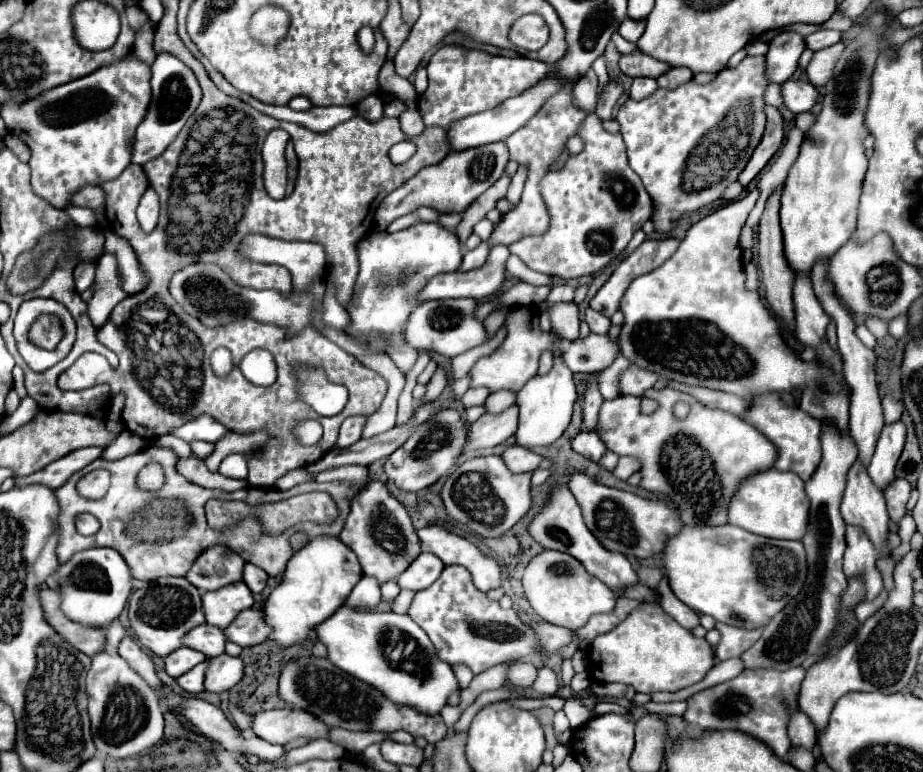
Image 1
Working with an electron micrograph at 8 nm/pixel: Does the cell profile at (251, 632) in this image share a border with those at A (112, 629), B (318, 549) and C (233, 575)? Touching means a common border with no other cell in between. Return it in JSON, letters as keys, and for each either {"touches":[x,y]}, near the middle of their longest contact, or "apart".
{"A":"apart","B":{"touches":[267,621]},"C":"apart"}

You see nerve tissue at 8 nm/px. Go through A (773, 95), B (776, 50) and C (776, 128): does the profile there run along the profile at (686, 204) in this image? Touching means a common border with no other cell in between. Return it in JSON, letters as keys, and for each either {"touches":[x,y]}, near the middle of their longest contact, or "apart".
{"A":{"touches":[764,94]},"B":{"touches":[766,70]},"C":{"touches":[758,145]}}

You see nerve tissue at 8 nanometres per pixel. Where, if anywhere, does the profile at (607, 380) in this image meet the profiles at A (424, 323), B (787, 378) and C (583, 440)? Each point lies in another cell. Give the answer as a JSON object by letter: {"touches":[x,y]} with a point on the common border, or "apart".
{"A":"apart","B":{"touches":[626,358]},"C":"apart"}

